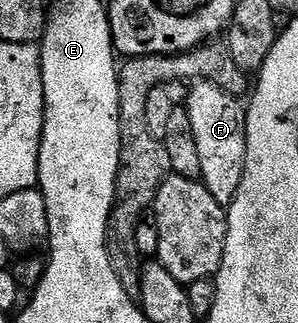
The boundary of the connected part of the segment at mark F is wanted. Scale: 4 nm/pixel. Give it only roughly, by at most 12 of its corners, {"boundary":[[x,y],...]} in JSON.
{"boundary":[[208,80],[189,94],[200,181],[228,207],[245,171],[246,107]]}

